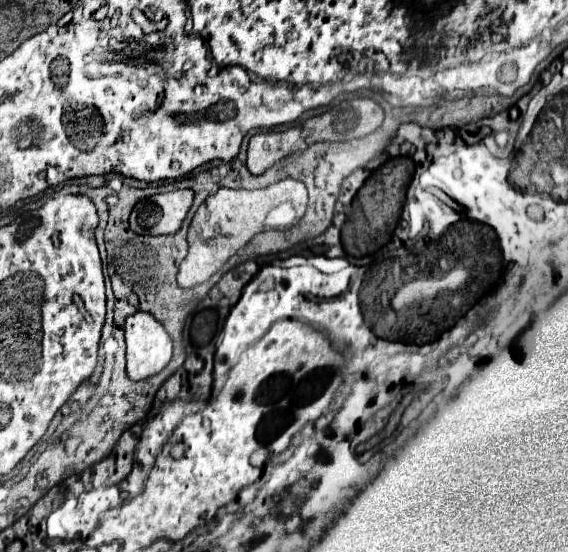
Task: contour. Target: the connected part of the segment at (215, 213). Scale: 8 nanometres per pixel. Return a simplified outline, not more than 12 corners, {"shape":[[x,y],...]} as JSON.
{"shape":[[295,179],[265,189],[219,189],[195,213],[177,283],[191,289],[263,231],[291,201]]}

